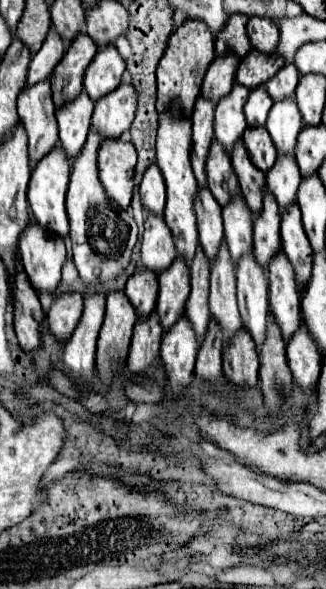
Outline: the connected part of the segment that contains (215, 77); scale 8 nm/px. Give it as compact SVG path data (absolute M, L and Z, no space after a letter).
M230 53L216 57L204 75L202 95L212 99L214 103L218 103L220 97L228 95L234 85L234 75L236 75L238 63L240 63L240 59L234 59L234 55L230 55Z

